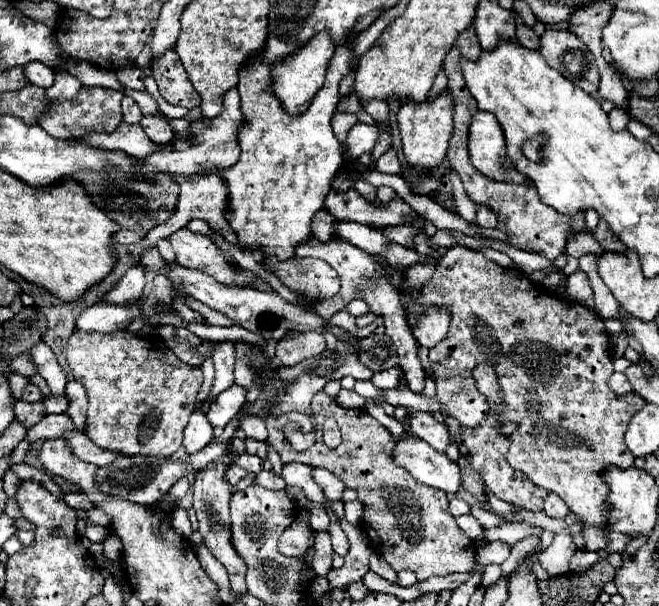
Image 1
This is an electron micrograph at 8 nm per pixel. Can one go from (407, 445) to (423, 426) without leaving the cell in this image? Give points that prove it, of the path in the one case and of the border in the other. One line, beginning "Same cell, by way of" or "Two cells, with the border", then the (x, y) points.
Two cells, with the border (407, 428), (409, 428), (418, 438), (421, 438), (422, 440), (428, 442), (428, 444), (432, 446), (434, 450), (444, 453)

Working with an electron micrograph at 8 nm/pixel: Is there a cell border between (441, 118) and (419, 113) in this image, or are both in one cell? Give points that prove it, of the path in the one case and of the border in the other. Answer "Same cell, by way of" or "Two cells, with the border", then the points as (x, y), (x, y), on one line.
Same cell, by way of (442, 117), (430, 113)

